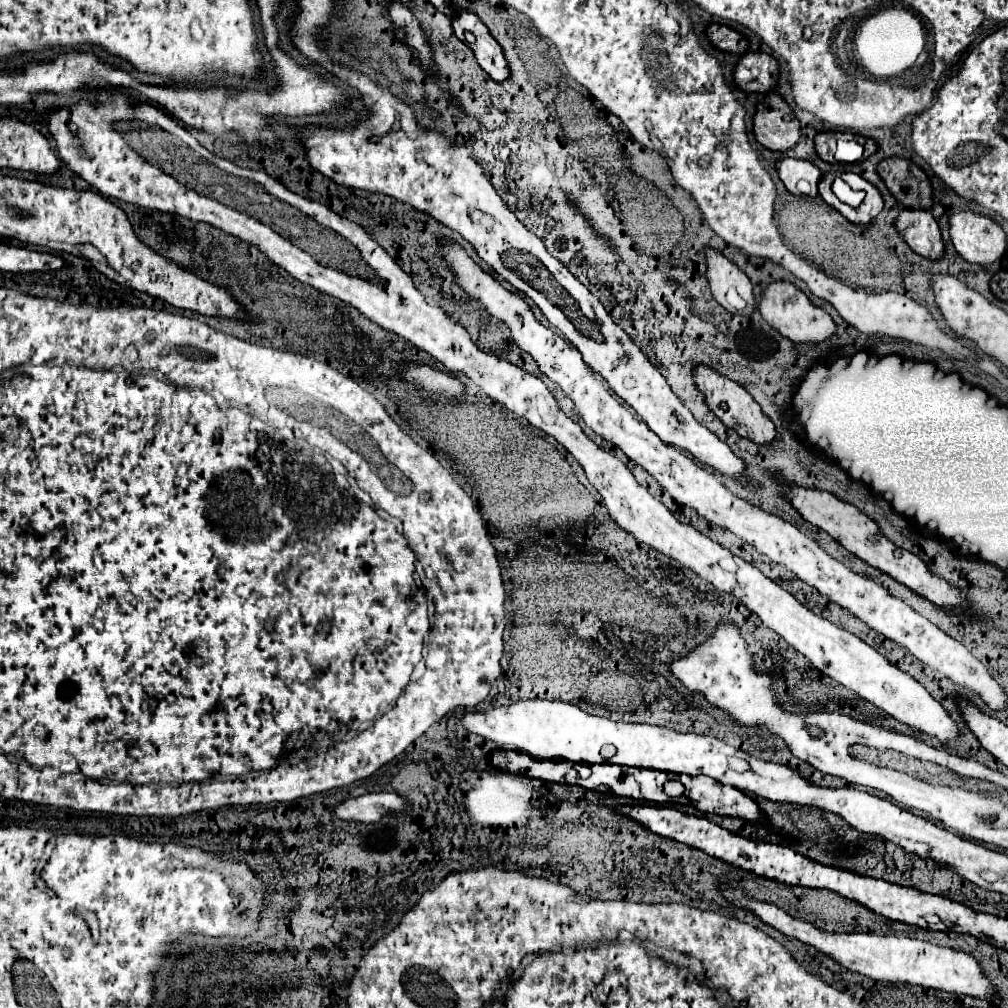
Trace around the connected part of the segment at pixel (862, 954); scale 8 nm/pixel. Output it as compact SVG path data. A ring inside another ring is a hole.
M725 889L723 895L737 907L751 909L755 915L759 915L761 921L769 923L771 927L779 929L781 933L785 933L789 937L797 937L799 941L821 949L823 953L827 953L829 957L839 961L843 967L847 967L849 971L863 973L871 979L881 979L881 981L891 981L891 983L899 981L899 983L911 983L911 985L921 985L921 987L931 987L931 989L943 989L947 993L969 995L969 997L983 999L983 1001L999 1001L1001 999L997 987L989 981L981 963L971 953L957 951L953 947L939 947L939 945L933 945L927 941L915 941L909 937L907 939L885 939L883 935L873 935L873 933L839 933L839 935L823 933L823 931L815 929L811 923L793 919L783 909L763 903L763 901L755 901L737 889Z

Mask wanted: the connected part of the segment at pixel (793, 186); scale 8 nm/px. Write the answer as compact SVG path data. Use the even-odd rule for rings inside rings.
M787 157L787 159L781 159L775 163L777 167L777 173L779 173L779 179L785 183L787 191L793 193L793 195L799 195L799 189L797 189L797 183L803 179L811 185L811 191L809 195L815 197L817 195L817 183L819 183L819 177L821 177L821 171L809 163L809 161L803 161L803 159L793 159L793 157Z

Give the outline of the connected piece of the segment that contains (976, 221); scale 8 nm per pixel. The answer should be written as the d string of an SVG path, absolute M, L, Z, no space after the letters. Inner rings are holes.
M969 209L949 215L949 239L965 261L977 265L997 261L1007 249L1001 225Z

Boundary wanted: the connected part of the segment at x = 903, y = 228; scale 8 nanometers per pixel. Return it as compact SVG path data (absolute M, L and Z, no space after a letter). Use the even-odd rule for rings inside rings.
M901 207L895 229L915 253L929 259L939 259L943 255L941 233L931 211Z

